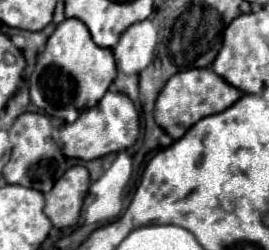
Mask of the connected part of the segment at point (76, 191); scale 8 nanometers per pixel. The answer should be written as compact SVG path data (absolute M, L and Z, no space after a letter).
M82 165L70 167L54 183L54 189L46 193L46 207L44 207L44 213L48 215L54 227L64 229L76 225L88 187L90 187L90 177L86 167Z

